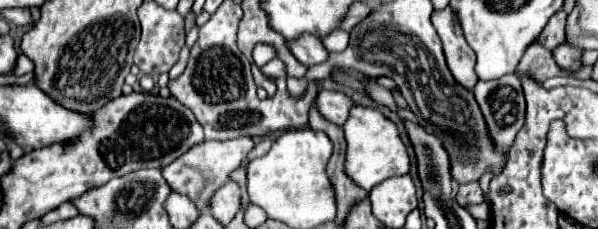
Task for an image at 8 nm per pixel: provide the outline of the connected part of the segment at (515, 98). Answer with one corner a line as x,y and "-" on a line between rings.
508,73
498,79
478,81
474,87
474,95
476,95
476,101
478,101
484,117
486,117
486,125
490,125
490,135
494,137
498,149
502,149
502,153
508,153
510,143
514,143
518,129
522,129
522,125
524,125
524,113
526,113
524,93
522,93
522,85
520,85
518,75

